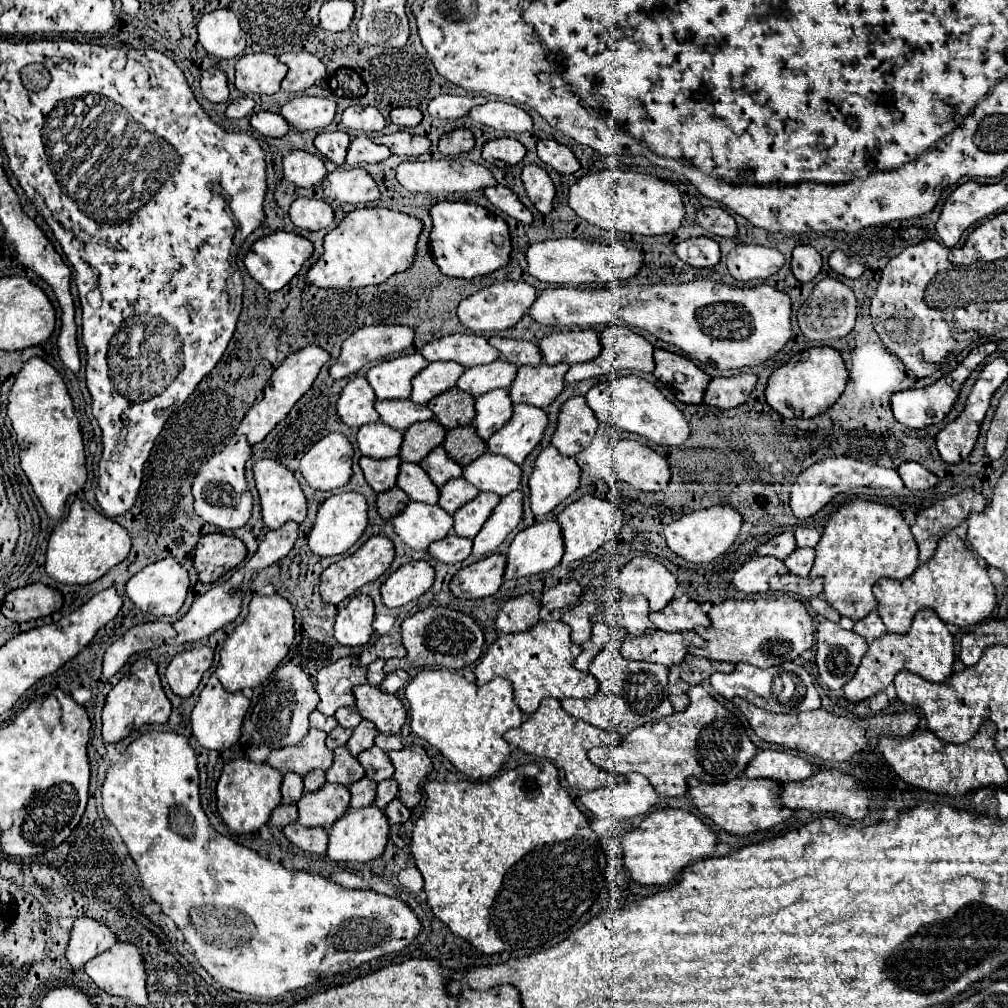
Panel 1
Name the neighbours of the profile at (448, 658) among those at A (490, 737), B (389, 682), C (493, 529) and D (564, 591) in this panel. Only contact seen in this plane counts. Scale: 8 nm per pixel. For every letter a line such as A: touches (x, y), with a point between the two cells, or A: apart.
A: touches (437, 668)
B: touches (398, 669)
C: apart
D: apart

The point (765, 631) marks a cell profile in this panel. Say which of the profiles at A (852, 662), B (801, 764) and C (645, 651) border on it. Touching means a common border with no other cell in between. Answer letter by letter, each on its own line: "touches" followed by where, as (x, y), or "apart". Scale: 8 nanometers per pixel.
A: touches (814, 634)
B: apart
C: touches (696, 646)

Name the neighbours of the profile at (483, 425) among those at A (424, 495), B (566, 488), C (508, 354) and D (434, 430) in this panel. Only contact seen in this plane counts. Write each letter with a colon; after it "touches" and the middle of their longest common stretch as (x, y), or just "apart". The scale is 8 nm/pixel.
A: apart
B: apart
C: apart
D: apart

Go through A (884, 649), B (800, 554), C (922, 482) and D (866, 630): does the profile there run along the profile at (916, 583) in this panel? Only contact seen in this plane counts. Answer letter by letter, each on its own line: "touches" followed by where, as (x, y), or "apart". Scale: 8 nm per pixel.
A: touches (913, 618)
B: apart
C: apart
D: touches (881, 619)

